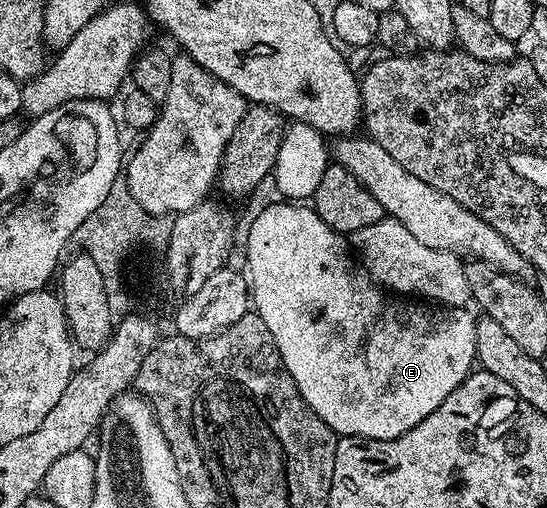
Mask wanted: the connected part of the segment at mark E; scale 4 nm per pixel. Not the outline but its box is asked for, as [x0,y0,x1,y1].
[246,202,477,440]

